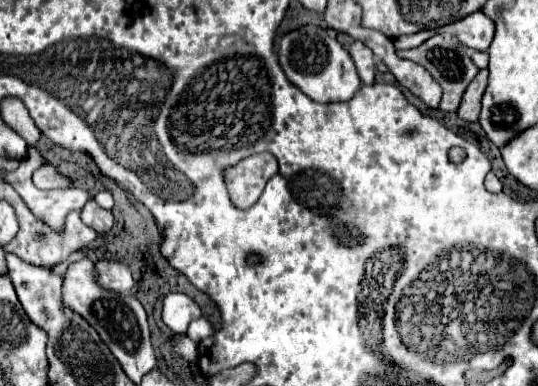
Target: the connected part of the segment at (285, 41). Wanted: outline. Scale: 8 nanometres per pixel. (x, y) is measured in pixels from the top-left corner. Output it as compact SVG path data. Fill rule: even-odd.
M306 24L284 36L278 36L276 54L286 78L314 102L346 102L358 92L362 84L348 50L344 50L338 40L330 38L320 26Z

